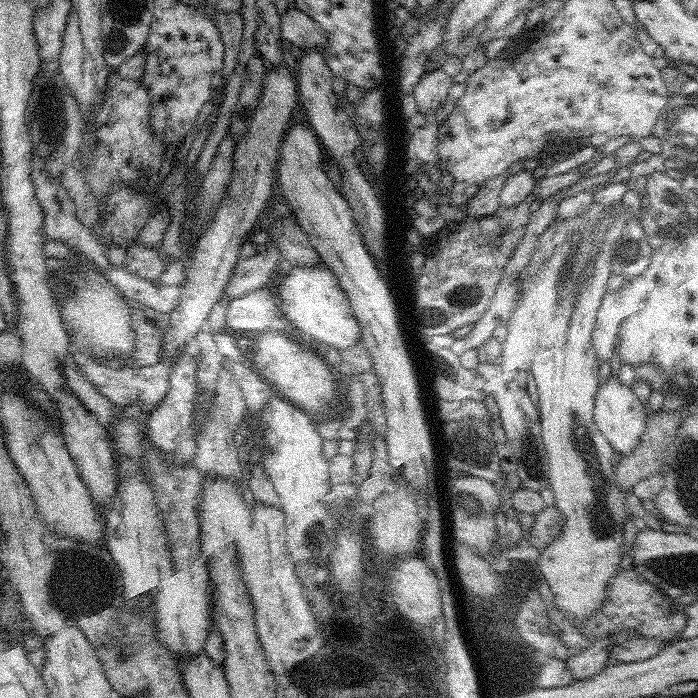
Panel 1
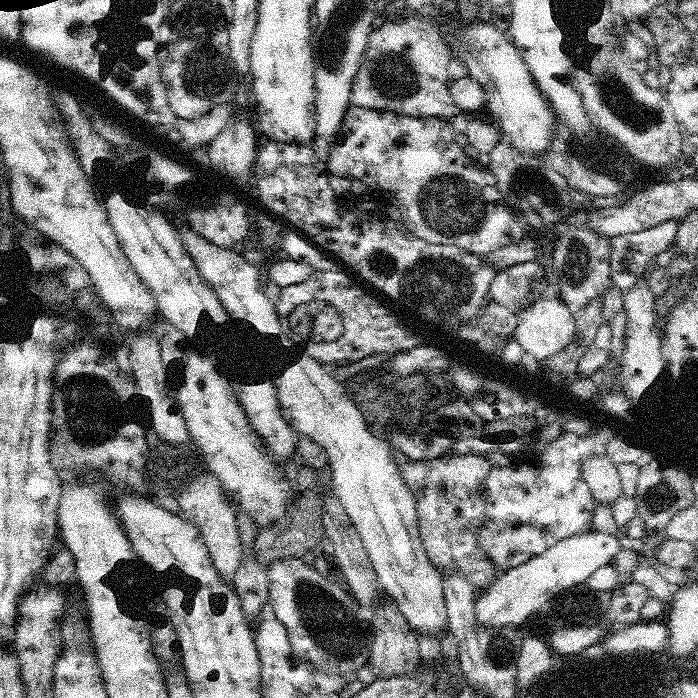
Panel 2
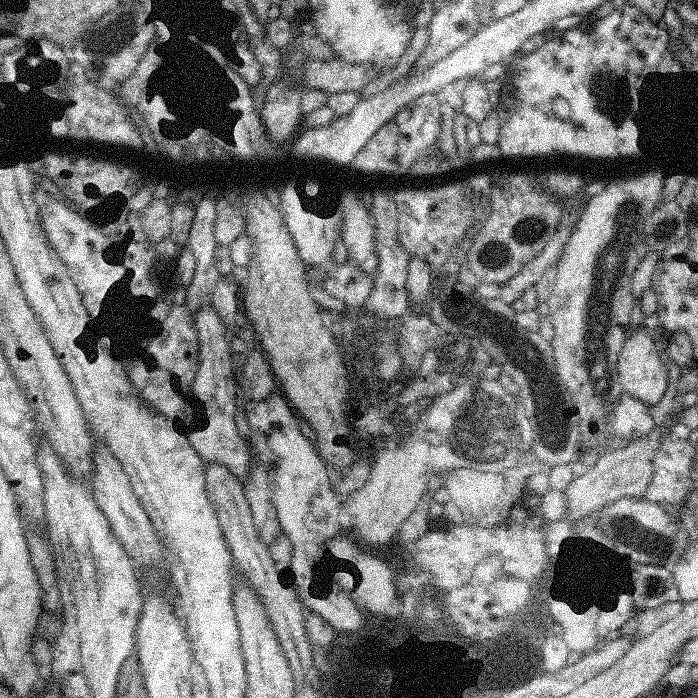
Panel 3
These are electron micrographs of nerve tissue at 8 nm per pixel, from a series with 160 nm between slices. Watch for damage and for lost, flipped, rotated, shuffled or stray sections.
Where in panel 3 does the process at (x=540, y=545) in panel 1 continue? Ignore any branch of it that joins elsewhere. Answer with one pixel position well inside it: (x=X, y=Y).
(x=628, y=473)

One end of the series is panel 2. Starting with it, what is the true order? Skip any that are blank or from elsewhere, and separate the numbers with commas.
2, 3, 1

